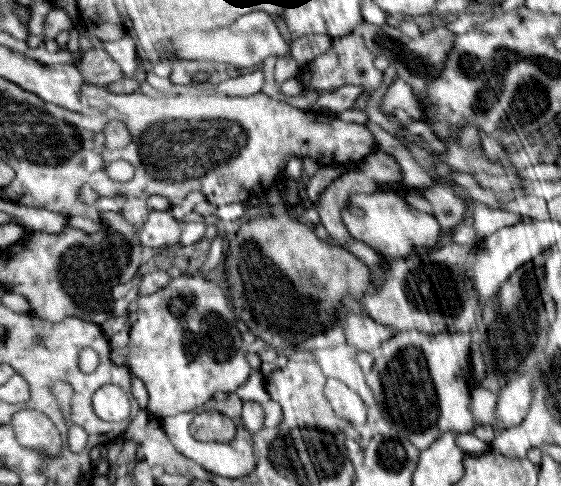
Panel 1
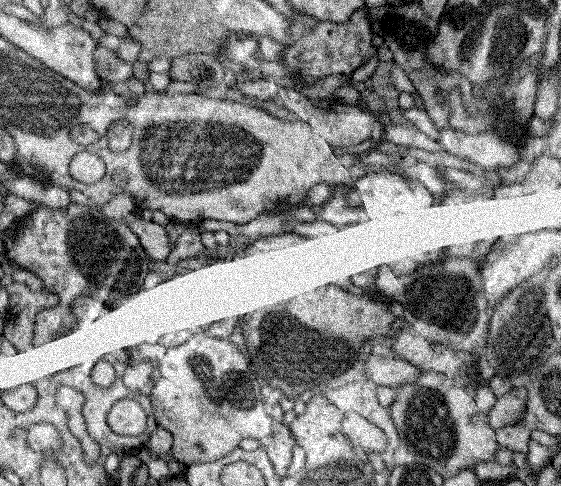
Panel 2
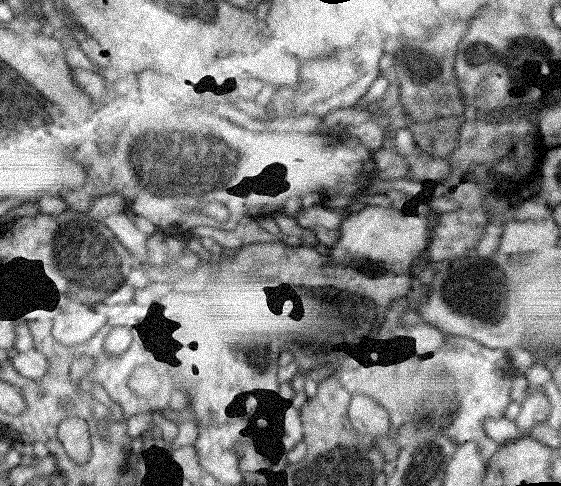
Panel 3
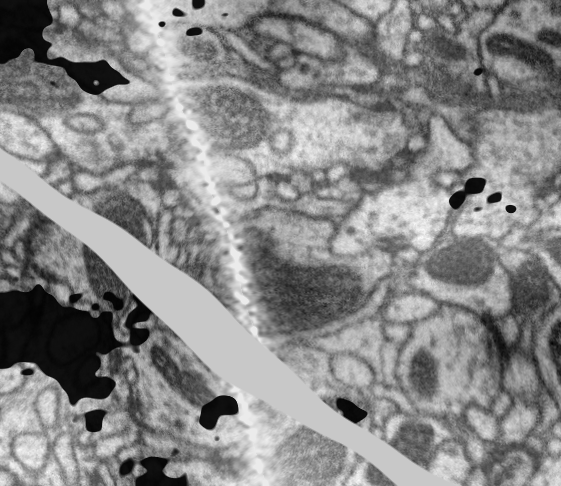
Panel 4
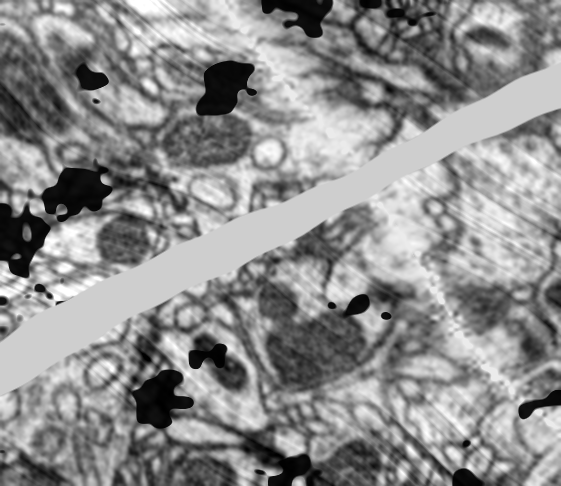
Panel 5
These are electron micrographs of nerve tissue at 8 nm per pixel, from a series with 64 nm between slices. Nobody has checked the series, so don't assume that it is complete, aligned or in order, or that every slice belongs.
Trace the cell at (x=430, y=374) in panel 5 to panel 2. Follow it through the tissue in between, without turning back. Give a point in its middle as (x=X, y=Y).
(x=386, y=372)

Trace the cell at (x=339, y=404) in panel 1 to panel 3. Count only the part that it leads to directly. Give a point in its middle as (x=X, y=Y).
(x=366, y=417)

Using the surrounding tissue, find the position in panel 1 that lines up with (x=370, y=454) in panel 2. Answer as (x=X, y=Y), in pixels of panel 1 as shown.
(x=348, y=421)

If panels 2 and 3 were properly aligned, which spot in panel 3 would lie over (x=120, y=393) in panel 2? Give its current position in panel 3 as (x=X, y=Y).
(x=137, y=354)

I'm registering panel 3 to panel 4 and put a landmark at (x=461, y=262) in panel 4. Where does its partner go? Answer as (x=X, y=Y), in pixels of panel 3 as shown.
(x=478, y=291)

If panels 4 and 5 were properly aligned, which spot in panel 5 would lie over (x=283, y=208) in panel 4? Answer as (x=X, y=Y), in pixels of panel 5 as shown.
(x=288, y=258)

